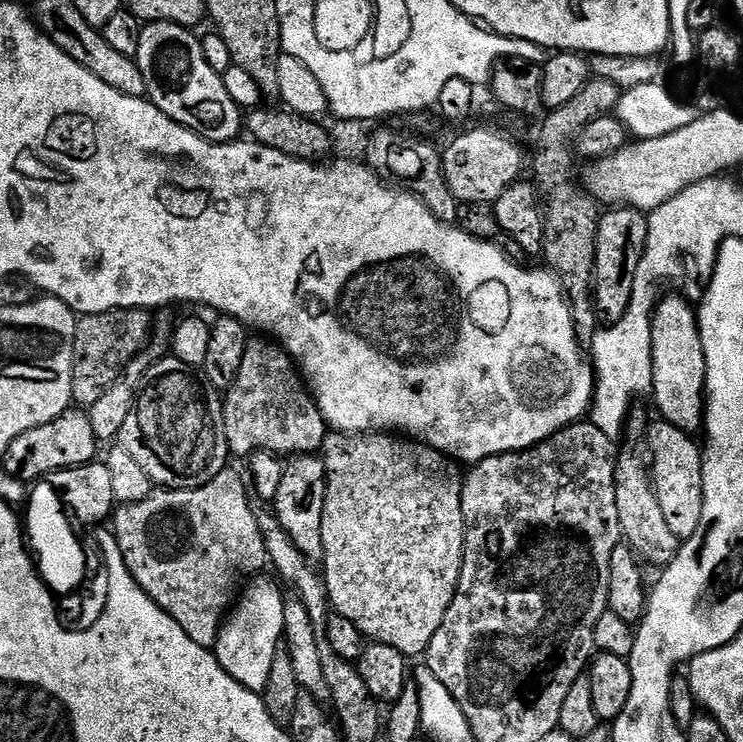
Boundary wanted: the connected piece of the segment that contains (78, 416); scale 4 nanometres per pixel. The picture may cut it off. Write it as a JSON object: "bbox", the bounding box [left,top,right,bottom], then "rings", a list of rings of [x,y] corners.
{"bbox":[2,407,98,482],"rings":[[[69,407],[58,418],[46,422],[42,426],[34,426],[34,430],[26,430],[6,450],[2,457],[2,467],[14,474],[14,478],[25,482],[43,481],[51,477],[53,472],[62,472],[65,468],[78,468],[82,464],[91,464],[97,459],[98,441],[94,428],[90,426],[87,411],[79,407]]]}

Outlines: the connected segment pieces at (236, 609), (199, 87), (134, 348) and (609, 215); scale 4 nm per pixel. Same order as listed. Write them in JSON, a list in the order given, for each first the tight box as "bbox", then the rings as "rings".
[{"bbox":[214,574,285,694],"rings":[[[257,574],[248,581],[221,624],[214,649],[222,670],[226,670],[226,674],[230,674],[230,678],[237,680],[243,688],[257,694],[263,693],[266,678],[270,678],[270,666],[284,635],[285,595],[280,594],[281,585],[272,576],[273,581],[264,575]]]},{"bbox":[135,20,246,144],"rings":[[[154,20],[144,24],[142,38],[138,38],[138,54],[135,62],[138,70],[142,70],[142,78],[146,82],[147,99],[166,118],[178,122],[194,135],[206,138],[212,144],[230,144],[241,135],[246,120],[242,110],[230,98],[226,91],[224,77],[219,76],[210,62],[206,62],[206,54],[202,54],[202,39],[191,28],[183,28],[180,24],[172,24],[169,20]]]},{"bbox":[72,308,154,410],"rings":[[[119,308],[102,314],[80,316],[74,334],[72,367],[72,404],[87,410],[126,370],[126,366],[144,351],[152,334],[154,316],[147,308]]]},{"bbox":[594,207,648,321],"rings":[[[613,207],[600,217],[596,235],[596,275],[594,277],[594,299],[596,314],[601,321],[621,320],[634,294],[634,274],[638,272],[638,262],[644,257],[644,247],[648,241],[648,216],[636,208]]]}]

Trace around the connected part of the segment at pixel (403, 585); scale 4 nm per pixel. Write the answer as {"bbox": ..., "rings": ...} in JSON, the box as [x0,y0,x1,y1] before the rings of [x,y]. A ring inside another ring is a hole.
{"bbox":[322,431,464,658],"rings":[[[329,431],[322,459],[328,479],[322,514],[322,575],[335,615],[350,618],[369,641],[394,646],[405,658],[423,657],[460,581],[464,561],[461,469],[437,448],[396,434]]]}

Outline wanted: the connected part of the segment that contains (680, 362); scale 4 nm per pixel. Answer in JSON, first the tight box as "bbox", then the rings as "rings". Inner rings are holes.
{"bbox":[650,294,706,434],"rings":[[[669,294],[655,305],[652,314],[652,390],[650,399],[656,403],[659,419],[678,426],[689,434],[703,429],[706,424],[706,354],[700,337],[698,312],[688,300],[679,294]]]}

